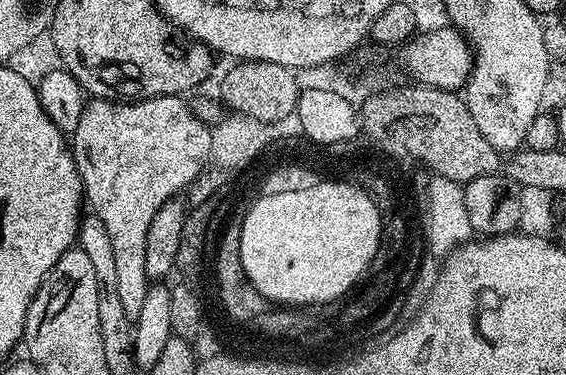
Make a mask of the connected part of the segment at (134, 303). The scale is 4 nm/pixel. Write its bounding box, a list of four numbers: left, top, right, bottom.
[71,95,213,317]

